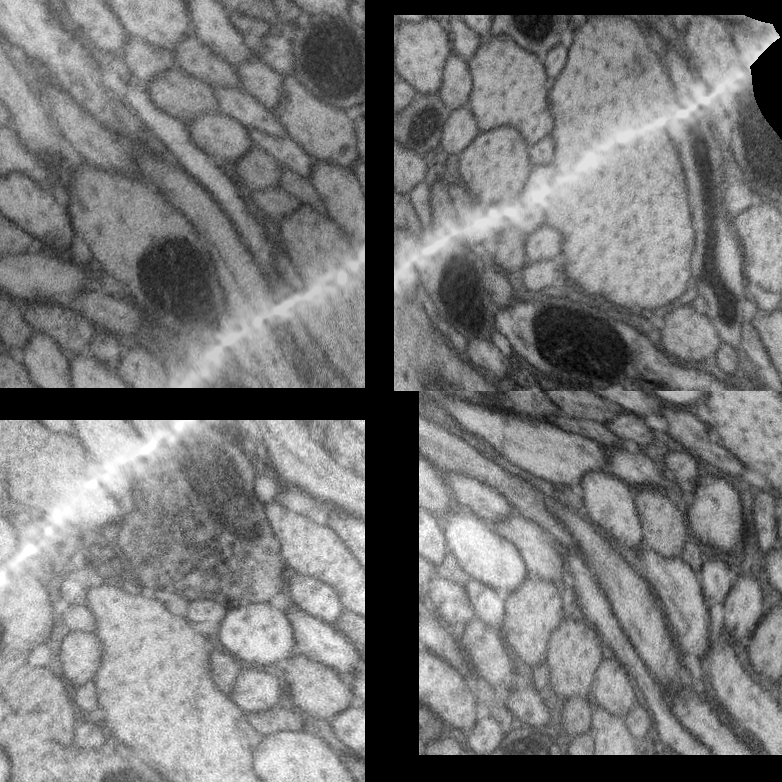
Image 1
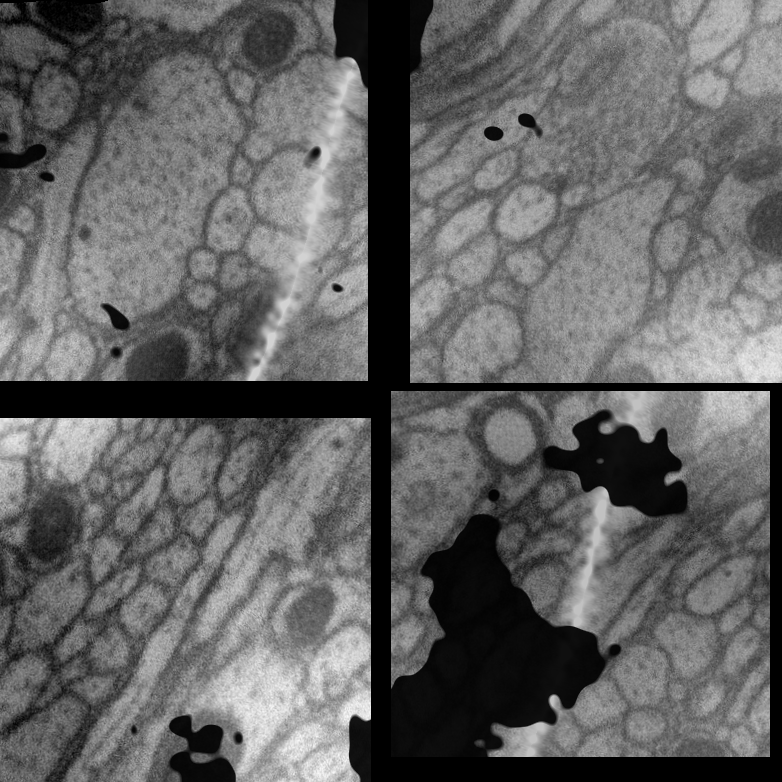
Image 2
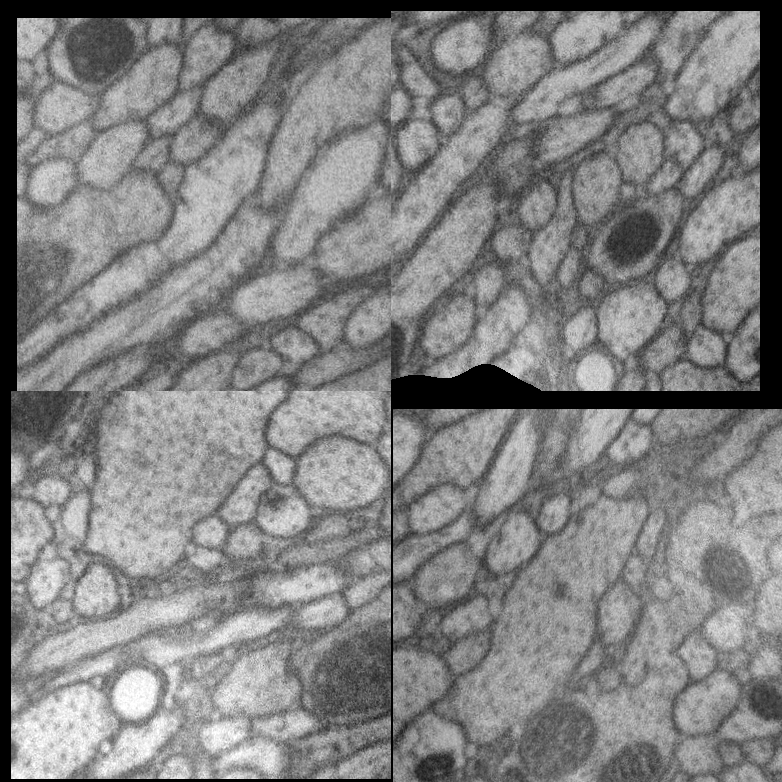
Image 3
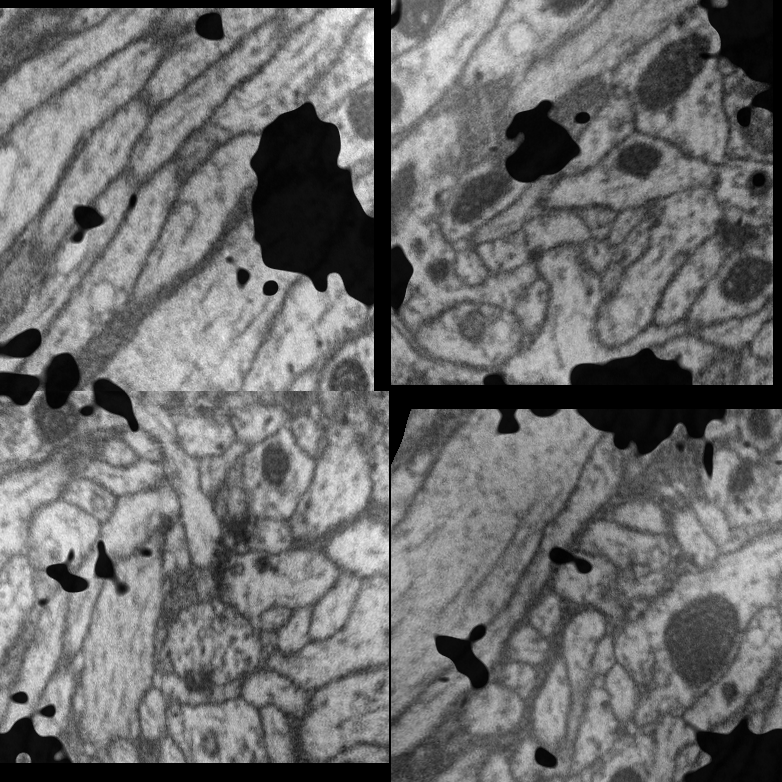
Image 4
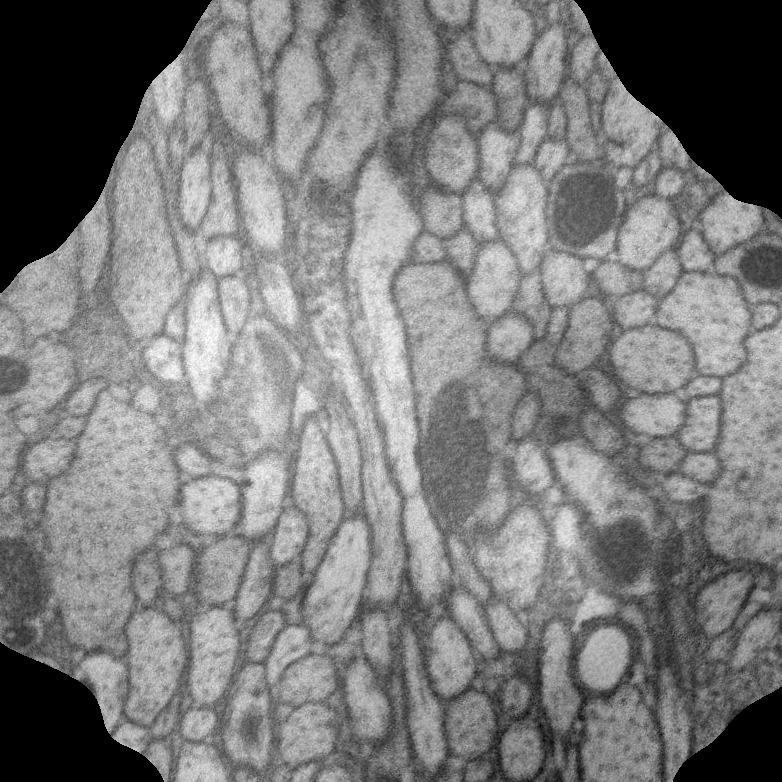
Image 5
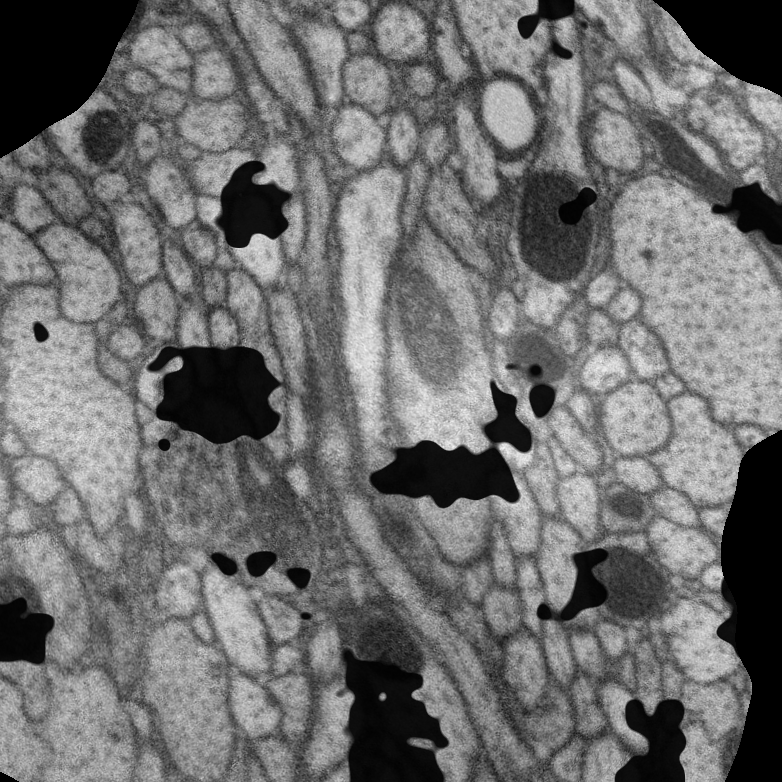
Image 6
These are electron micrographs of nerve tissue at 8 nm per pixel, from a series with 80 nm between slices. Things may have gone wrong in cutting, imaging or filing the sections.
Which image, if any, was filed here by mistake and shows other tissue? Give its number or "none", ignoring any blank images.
4

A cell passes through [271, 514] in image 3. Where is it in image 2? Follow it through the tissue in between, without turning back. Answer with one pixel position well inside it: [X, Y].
[271, 249]

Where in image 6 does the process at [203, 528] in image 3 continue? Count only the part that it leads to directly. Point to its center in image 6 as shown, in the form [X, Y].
[625, 304]

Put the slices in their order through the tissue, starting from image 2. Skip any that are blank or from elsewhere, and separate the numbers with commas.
2, 1, 6, 5, 3

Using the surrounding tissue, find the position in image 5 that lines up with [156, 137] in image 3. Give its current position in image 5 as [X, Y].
[475, 228]

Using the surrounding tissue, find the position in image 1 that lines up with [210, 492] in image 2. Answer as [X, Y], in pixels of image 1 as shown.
[145, 46]

